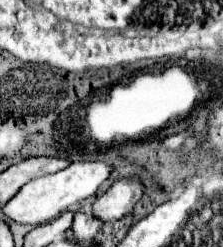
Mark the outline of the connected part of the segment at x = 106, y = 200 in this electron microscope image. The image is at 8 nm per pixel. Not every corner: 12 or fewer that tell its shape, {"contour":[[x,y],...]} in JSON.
{"contour":[[123,177],[93,203],[101,221],[133,211],[143,197],[137,177]]}

